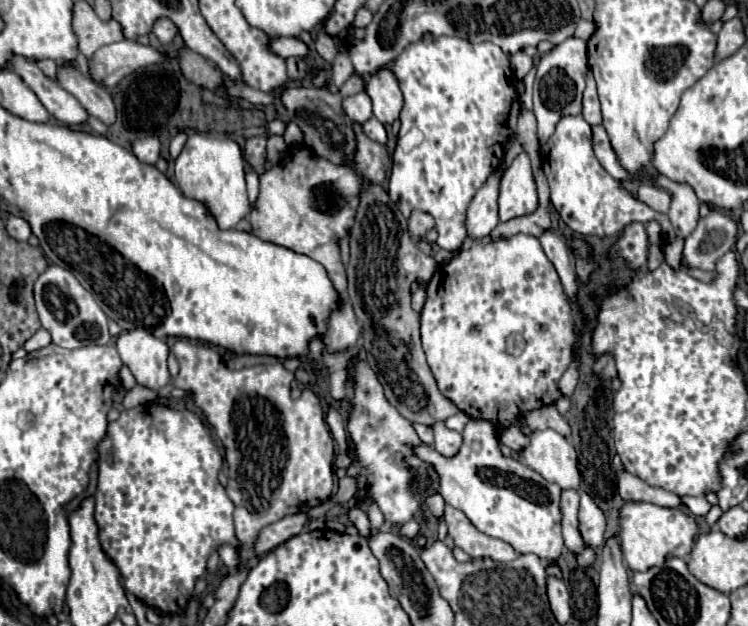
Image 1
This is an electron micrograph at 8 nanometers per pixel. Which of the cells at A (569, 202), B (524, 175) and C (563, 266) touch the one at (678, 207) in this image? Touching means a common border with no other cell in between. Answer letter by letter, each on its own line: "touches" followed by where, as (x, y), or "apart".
A: touches (671, 223)
B: apart
C: apart

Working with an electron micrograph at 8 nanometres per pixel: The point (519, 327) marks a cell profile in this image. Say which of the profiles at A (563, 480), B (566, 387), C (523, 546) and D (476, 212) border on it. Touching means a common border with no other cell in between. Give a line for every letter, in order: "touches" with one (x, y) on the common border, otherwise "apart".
A: touches (525, 444)
B: touches (559, 379)
C: touches (490, 423)
D: touches (477, 238)

